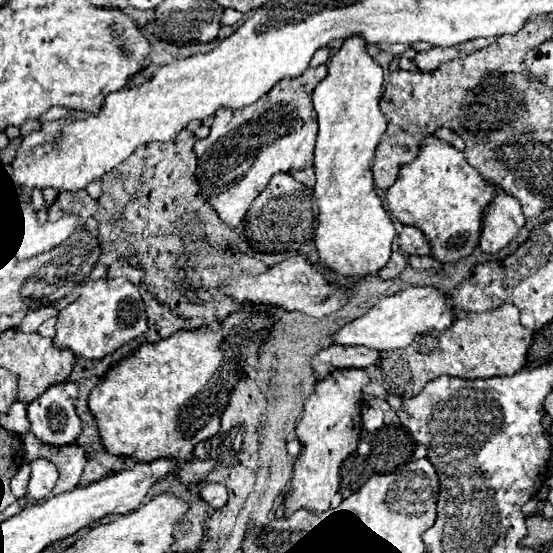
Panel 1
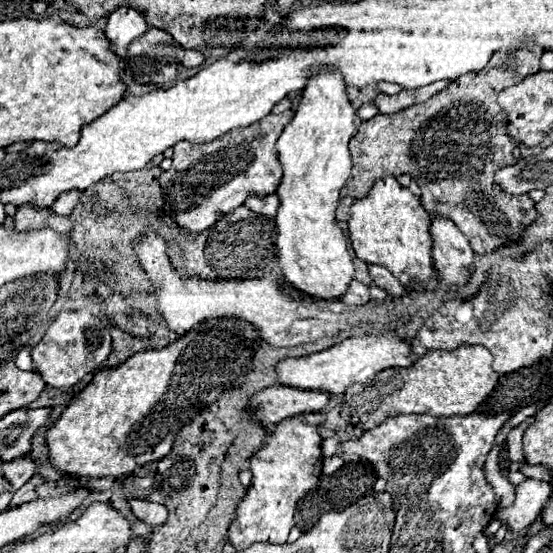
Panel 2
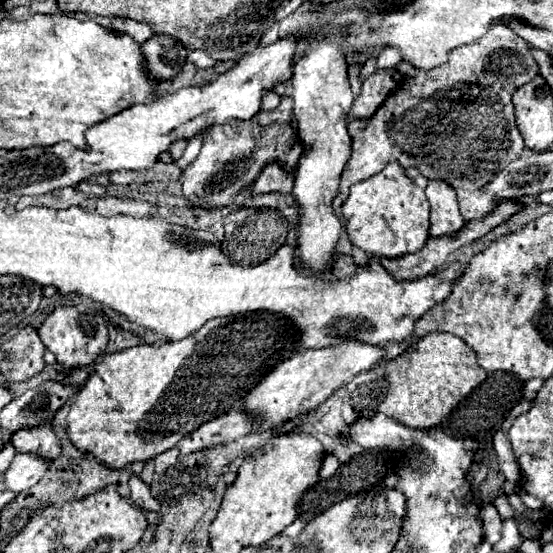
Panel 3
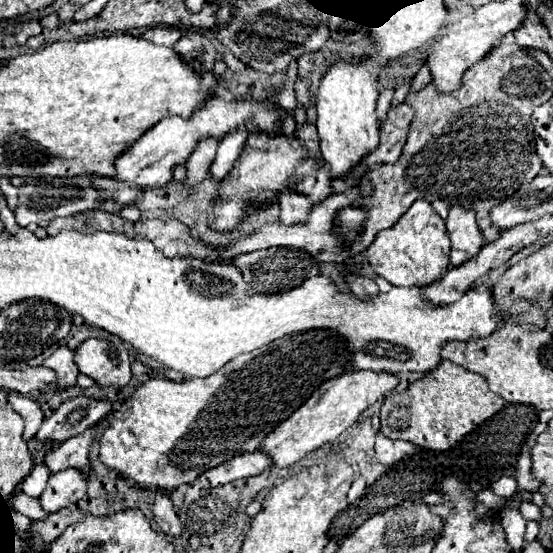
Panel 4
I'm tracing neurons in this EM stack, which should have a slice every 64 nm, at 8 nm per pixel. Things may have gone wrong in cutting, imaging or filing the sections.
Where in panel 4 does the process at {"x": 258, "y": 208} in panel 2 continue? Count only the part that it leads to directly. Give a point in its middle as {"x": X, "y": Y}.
{"x": 295, "y": 205}

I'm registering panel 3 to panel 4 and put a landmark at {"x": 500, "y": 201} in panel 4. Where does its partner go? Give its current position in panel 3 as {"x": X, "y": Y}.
{"x": 479, "y": 179}

